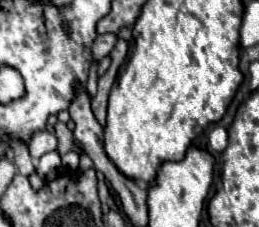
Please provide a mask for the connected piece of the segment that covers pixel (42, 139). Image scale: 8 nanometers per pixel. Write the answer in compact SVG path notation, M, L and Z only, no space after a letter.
M40 131L40 133L36 133L36 135L32 137L30 155L32 155L32 157L42 157L42 155L48 153L48 151L56 151L56 145L58 145L58 141L56 141L56 137L54 137L52 133Z

